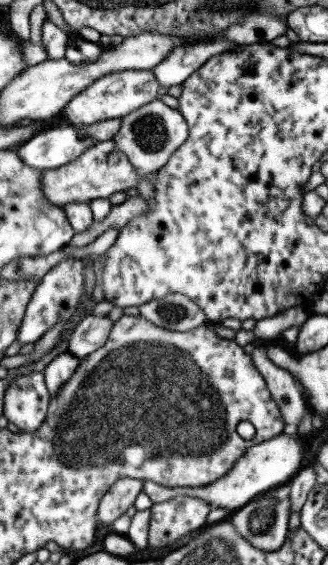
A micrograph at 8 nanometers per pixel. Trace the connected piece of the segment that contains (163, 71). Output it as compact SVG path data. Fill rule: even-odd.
M208 40L208 42L194 42L186 46L176 46L168 52L168 56L160 60L151 68L154 79L160 86L170 87L182 83L210 57L220 53L232 51L238 47L236 42L222 42L222 40Z

